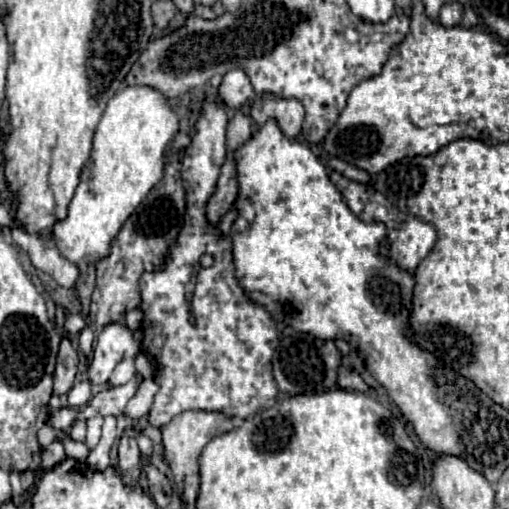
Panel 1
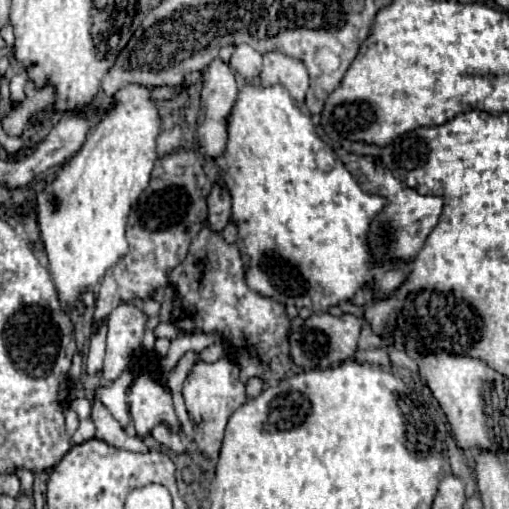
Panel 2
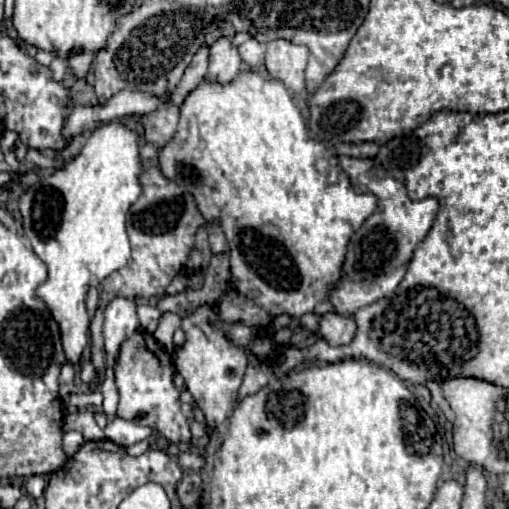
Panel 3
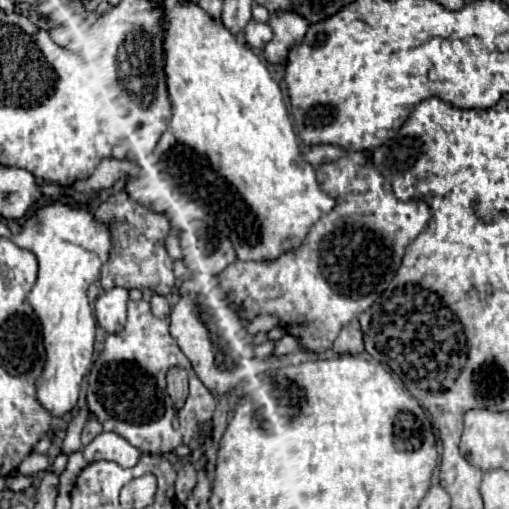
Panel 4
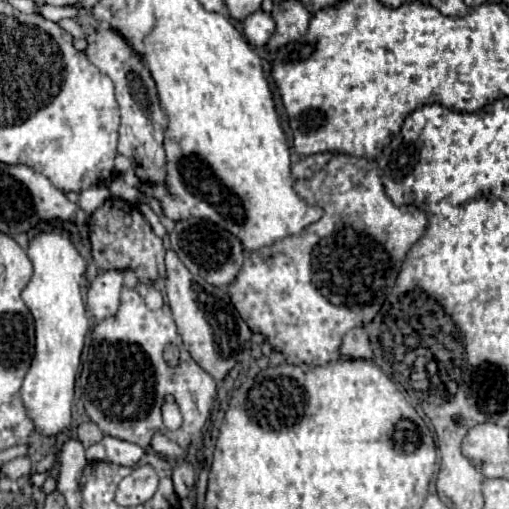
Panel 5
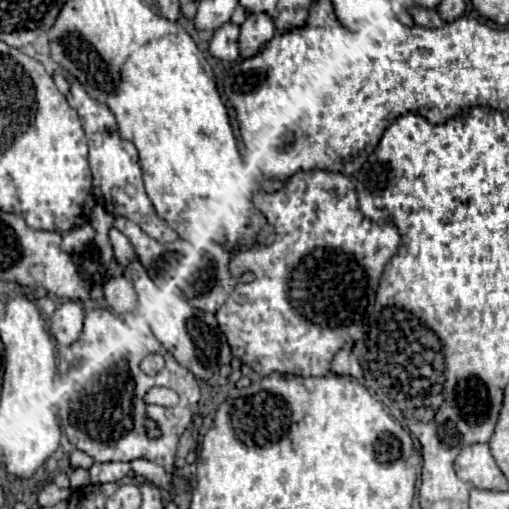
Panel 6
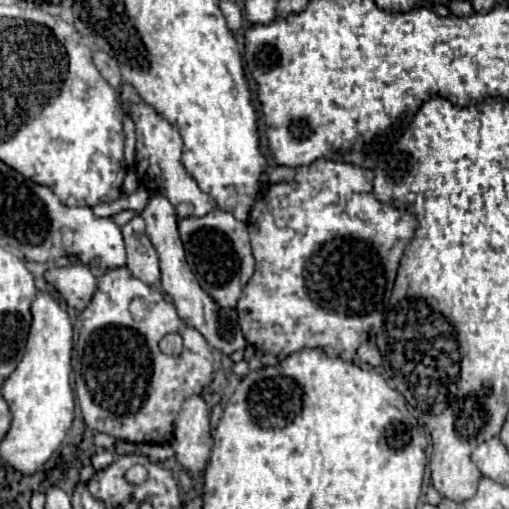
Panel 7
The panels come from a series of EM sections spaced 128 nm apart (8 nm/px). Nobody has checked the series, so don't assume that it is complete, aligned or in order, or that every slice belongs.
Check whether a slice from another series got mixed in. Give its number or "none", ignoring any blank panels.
none

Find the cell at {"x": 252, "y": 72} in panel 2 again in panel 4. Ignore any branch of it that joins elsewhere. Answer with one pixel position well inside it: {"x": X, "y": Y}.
{"x": 258, "y": 35}

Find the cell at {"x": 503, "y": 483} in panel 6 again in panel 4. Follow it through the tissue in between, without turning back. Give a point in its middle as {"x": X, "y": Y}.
{"x": 489, "y": 442}

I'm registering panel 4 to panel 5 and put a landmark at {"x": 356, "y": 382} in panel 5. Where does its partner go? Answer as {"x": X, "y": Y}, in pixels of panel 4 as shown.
{"x": 354, "y": 378}

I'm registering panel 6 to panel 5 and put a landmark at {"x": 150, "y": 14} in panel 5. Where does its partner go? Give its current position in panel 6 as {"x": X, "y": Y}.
{"x": 115, "y": 43}

